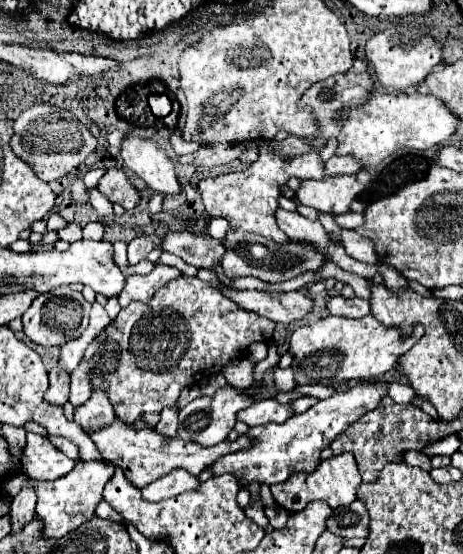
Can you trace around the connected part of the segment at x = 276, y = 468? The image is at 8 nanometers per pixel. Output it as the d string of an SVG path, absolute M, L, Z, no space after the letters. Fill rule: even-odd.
M365 381L357 383L347 391L337 391L333 397L317 401L315 407L307 409L301 415L293 415L285 423L267 423L261 427L251 427L247 435L253 437L253 447L247 451L225 455L209 469L215 475L231 473L239 481L245 481L245 485L249 485L251 481L273 485L283 483L295 471L315 471L315 467L319 465L319 453L329 447L331 441L341 435L351 423L361 419L363 413L377 409L381 399L385 399L387 395L387 381Z

